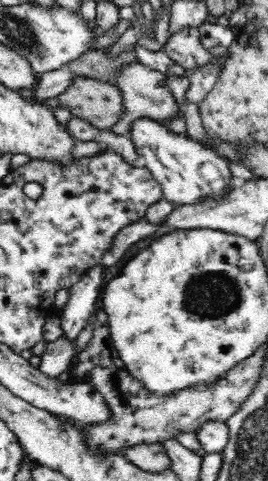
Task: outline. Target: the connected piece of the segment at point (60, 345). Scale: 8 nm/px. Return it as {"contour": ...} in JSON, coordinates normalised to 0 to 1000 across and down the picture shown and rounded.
{"contour":[[[243,694],[209,709],[175,713],[146,767],[164,778],[201,784],[239,775],[284,738],[284,721],[291,721],[287,701],[254,701]]]}

